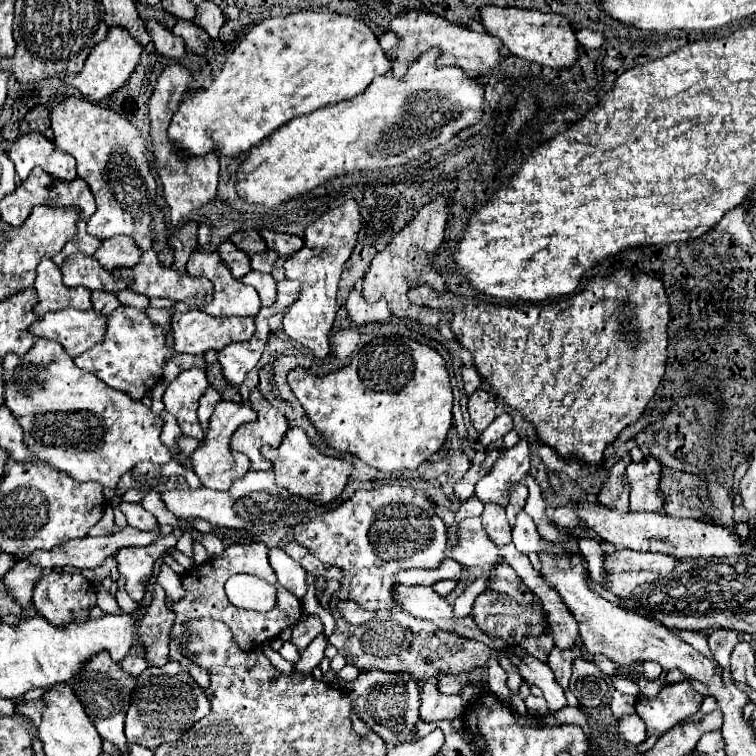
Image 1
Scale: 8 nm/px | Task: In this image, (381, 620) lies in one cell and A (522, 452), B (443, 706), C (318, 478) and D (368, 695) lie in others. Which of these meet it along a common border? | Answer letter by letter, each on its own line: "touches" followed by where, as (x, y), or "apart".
A: apart
B: touches (430, 679)
C: apart
D: touches (393, 672)

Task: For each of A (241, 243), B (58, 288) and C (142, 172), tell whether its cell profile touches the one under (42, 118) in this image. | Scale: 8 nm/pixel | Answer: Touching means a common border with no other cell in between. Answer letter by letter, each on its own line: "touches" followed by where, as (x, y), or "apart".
A: apart
B: apart
C: touches (50, 125)

